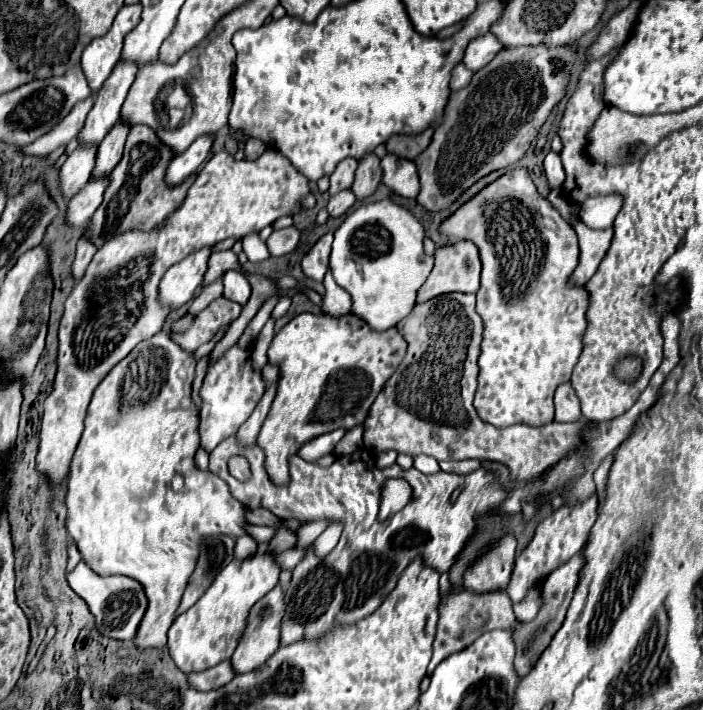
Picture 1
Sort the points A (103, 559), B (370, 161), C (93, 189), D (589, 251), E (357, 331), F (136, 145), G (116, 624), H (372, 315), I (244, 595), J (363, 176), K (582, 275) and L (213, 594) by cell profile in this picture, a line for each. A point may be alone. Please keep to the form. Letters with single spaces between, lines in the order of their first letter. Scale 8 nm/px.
A
B J
C
D K
E
F
G
H
I L

